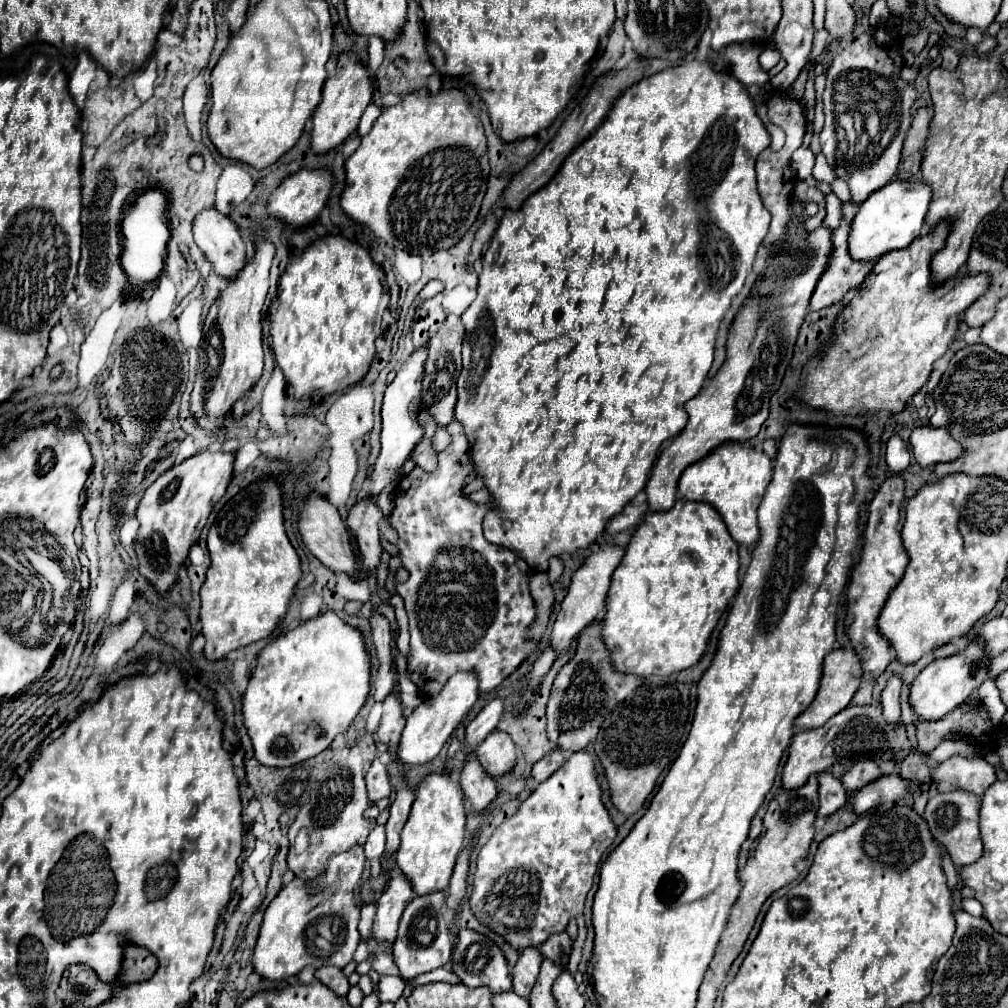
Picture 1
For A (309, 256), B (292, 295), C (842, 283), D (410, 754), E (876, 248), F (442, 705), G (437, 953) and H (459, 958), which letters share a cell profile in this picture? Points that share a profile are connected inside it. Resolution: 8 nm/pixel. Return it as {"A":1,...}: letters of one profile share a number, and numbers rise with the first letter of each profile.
{"A":1,"B":1,"C":2,"D":3,"E":4,"F":3,"G":5,"H":6}

